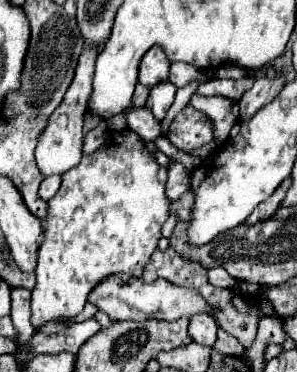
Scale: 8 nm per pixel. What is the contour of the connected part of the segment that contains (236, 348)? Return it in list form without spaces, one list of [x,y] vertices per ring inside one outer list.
[[[219,329],[217,341],[213,347],[225,355],[243,355],[243,351],[245,351],[245,347],[233,335],[229,335],[225,329]]]

